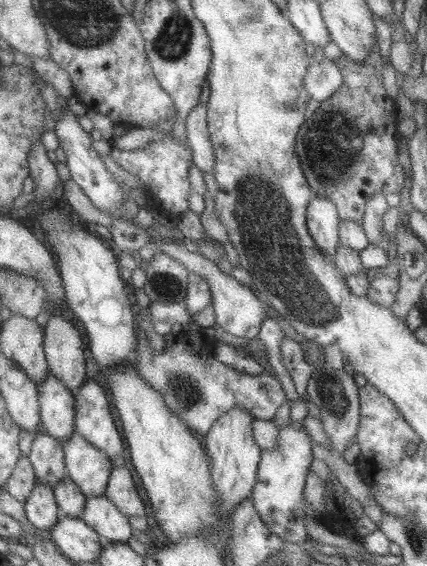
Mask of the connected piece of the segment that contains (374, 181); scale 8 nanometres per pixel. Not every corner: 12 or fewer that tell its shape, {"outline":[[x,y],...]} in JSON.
{"outline":[[380,46],[343,86],[296,149],[319,197],[363,225],[400,194],[400,119]]}

